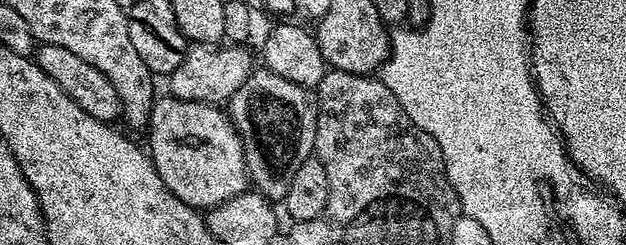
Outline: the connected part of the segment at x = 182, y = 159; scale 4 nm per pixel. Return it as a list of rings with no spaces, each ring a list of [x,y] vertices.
[[[171,97],[157,98],[152,105],[152,115],[148,118],[147,135],[147,150],[166,189],[170,189],[170,193],[181,199],[186,206],[197,209],[216,207],[220,203],[225,203],[230,197],[249,190],[250,180],[248,166],[244,160],[244,142],[241,141],[240,133],[232,124],[231,118],[219,106]]]

